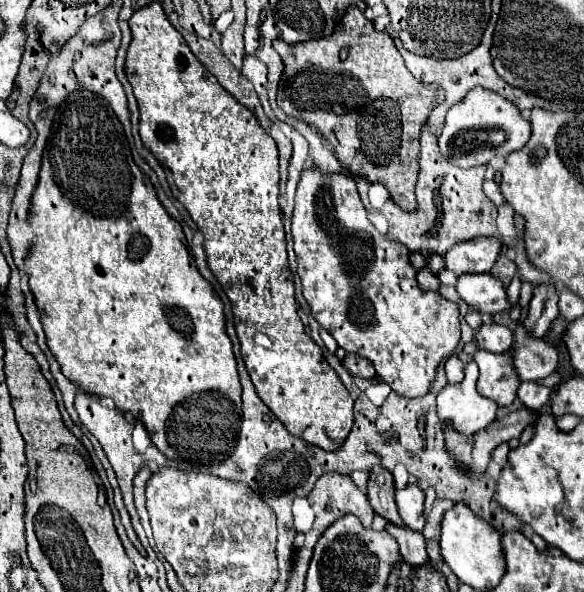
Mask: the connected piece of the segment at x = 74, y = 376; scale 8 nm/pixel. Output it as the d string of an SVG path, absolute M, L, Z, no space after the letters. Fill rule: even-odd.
M78 89L72 97L68 97L68 101L64 101L64 105L60 105L56 113L52 137L48 139L48 145L42 157L40 183L32 197L28 223L32 227L32 249L30 249L30 255L26 257L26 265L30 273L30 289L34 293L34 299L38 301L40 321L46 331L48 347L52 355L56 357L56 361L60 363L62 373L74 385L78 385L84 393L96 395L96 397L110 397L116 403L116 409L134 415L134 419L140 417L140 423L150 431L154 445L160 451L164 451L164 455L170 461L188 463L196 471L198 471L198 463L216 465L216 463L226 461L234 453L236 441L240 435L242 385L238 379L236 359L232 353L232 341L226 333L226 317L224 317L222 301L212 289L212 285L208 285L208 281L200 277L196 263L192 259L192 253L188 251L180 225L166 213L166 209L156 197L156 191L150 179L136 167L124 129L118 117L112 113L108 101L92 95L92 91L88 89Z

